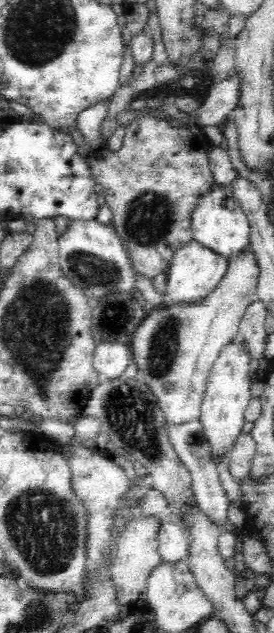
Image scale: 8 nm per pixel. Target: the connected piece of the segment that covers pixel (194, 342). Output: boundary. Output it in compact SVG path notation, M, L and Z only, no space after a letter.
M248 249L242 257L229 261L228 271L222 278L221 284L204 301L197 304L168 303L159 309L150 309L143 322L138 325L130 344L133 361L138 366L138 378L154 392L160 409L171 423L198 420L210 370L222 349L239 339L239 324L245 315L246 308L258 299L256 291L258 273L256 259Z

